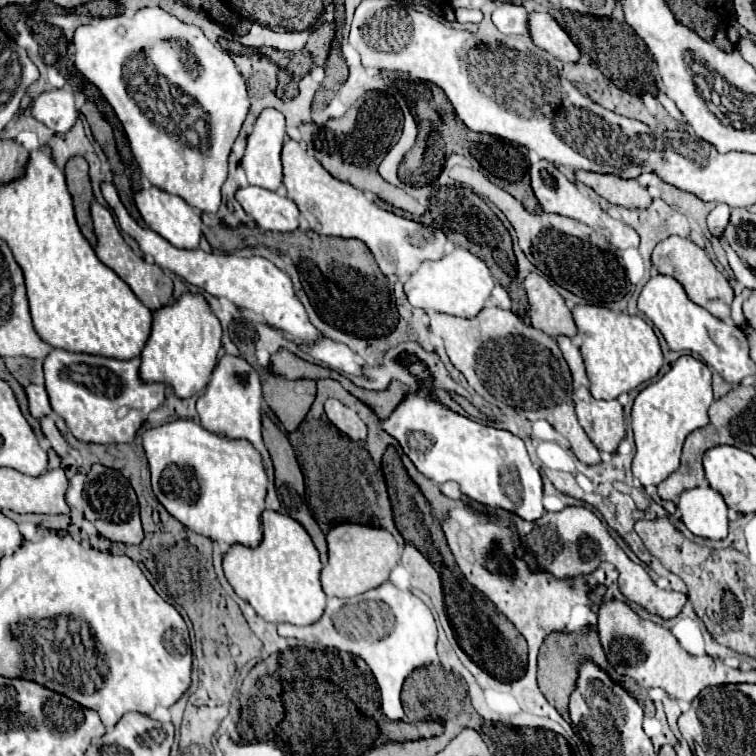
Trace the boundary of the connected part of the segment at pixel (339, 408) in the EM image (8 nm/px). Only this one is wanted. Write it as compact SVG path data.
M327 399L325 413L327 413L329 421L339 431L343 431L345 435L349 435L351 439L365 439L367 437L367 427L359 419L359 415L353 409L349 409L343 403L339 403L337 399Z

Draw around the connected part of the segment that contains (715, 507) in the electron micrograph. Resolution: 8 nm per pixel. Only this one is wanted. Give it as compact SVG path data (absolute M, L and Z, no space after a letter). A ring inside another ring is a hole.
M711 487L687 489L679 497L677 507L681 521L693 535L717 541L727 537L727 503L719 491Z

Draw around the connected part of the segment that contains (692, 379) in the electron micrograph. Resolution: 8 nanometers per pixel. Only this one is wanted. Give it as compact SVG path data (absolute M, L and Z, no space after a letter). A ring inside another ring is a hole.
M681 355L671 369L635 397L631 411L631 427L635 433L637 453L633 459L633 475L639 483L659 485L679 469L679 457L685 437L709 423L709 407L713 403L713 371L693 355Z

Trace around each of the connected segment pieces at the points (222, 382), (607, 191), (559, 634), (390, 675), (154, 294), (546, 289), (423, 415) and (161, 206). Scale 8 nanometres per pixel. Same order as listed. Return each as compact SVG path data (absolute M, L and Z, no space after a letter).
M223 355L211 375L211 381L205 389L203 395L197 399L197 413L201 417L201 425L213 433L223 433L229 439L247 439L255 445L255 449L263 455L265 461L265 471L269 475L269 499L267 499L267 509L279 511L279 499L273 495L273 465L271 457L263 445L261 437L261 381L257 371L243 359L235 355Z
M575 171L577 181L595 189L601 197L609 203L631 207L631 209L645 209L651 203L649 193L645 187L639 185L637 179L619 179L619 175L603 175L591 171Z
M555 631L555 635L549 635L545 641L543 641L543 647L539 649L539 655L537 655L537 683L539 683L539 689L541 693L547 697L547 701L561 713L563 719L569 719L567 715L567 701L569 701L569 695L571 691L575 689L575 679L577 679L577 665L579 665L579 659L581 657L587 657L587 659L593 659L597 665L601 665L615 681L619 681L633 697L641 697L641 689L639 685L629 679L629 677L623 677L623 675L617 675L617 671L611 667L611 663L607 661L605 657L605 651L599 643L599 635L597 631L587 631L587 635L563 635L563 631Z
M381 583L379 587L357 595L355 599L329 599L325 613L313 625L277 625L281 637L295 637L309 643L319 643L323 647L333 647L359 655L375 675L375 681L381 691L381 709L383 713L397 721L403 719L404 709L401 701L403 681L415 667L437 661L435 641L437 627L429 607L409 591L397 589L393 583Z
M97 201L91 203L91 217L93 217L93 225L95 225L95 235L97 235L97 247L95 247L95 253L97 257L109 267L113 269L129 287L131 291L137 295L137 299L149 307L151 311L153 309L159 309L161 305L169 303L171 297L173 297L173 281L163 273L161 267L157 265L149 265L143 261L143 257L137 257L135 251L125 243L125 239L121 237L117 225L115 225L115 219L111 215L111 211L103 205L99 205Z
M529 273L523 283L529 297L529 317L535 329L545 331L551 337L577 333L571 311L565 305L565 299L551 287L551 283L537 273Z
M403 351L395 361L405 365L405 369L417 379L417 389L403 397L395 411L381 421L381 427L399 441L413 465L433 483L457 481L467 497L483 505L503 507L527 521L539 519L545 513L541 503L541 475L539 469L533 467L525 443L511 431L481 425L435 399L431 391L433 375L413 353Z
M153 185L149 189L141 189L141 191L135 193L135 205L137 205L143 221L147 223L147 227L153 229L155 233L159 233L161 237L165 237L175 247L193 249L193 247L199 245L199 237L203 233L201 217L191 205L187 205L177 195L171 195L171 193L167 193L167 191L163 191L163 189Z

